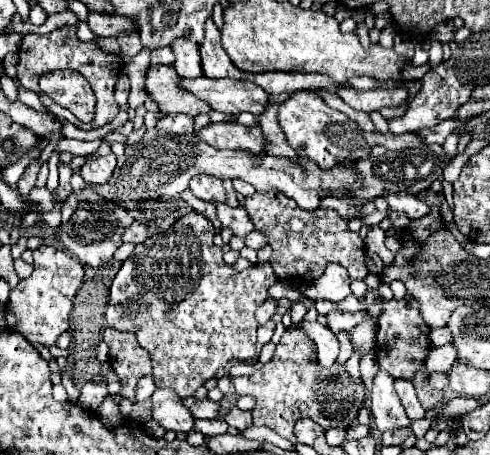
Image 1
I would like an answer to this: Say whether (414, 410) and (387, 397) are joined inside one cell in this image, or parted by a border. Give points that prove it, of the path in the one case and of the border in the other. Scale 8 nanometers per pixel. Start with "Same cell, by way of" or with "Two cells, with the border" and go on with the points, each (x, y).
Two cells, with the border (395, 379), (394, 386), (396, 392), (400, 397), (401, 403), (403, 404), (404, 410), (408, 418), (412, 421)

